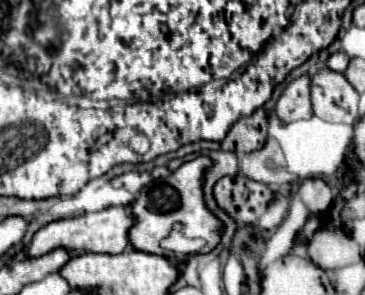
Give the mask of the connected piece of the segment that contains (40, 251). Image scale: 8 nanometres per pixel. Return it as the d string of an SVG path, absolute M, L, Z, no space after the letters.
M108 207L104 211L84 213L82 217L52 221L34 235L28 247L28 253L32 257L38 257L58 247L64 247L74 253L88 253L88 251L90 253L122 253L126 245L130 243L128 231L132 225L134 225L134 217L130 215L130 207Z

